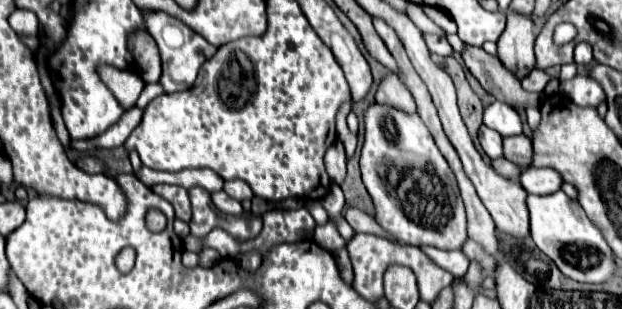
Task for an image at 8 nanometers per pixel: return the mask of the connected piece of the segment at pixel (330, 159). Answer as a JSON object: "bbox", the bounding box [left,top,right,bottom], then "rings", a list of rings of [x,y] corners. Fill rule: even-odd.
{"bbox":[325,143,347,185],"rings":[[[335,143],[327,149],[325,153],[325,167],[327,167],[327,175],[333,183],[341,185],[345,181],[345,165],[347,165],[347,159],[345,159],[345,149],[343,149],[343,143]]]}

